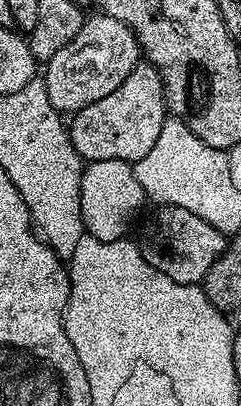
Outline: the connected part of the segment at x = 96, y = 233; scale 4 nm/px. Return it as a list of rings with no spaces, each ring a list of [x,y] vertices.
[[[100,160],[89,163],[83,169],[80,180],[80,212],[85,233],[91,239],[105,242],[117,242],[130,230],[134,222],[134,214],[142,210],[144,195],[140,188],[140,180],[136,180],[136,172],[131,163],[124,160]]]

